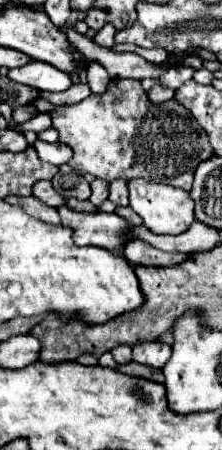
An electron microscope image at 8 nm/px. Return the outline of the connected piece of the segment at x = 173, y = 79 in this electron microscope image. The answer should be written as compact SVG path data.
M171 66L171 68L165 70L165 74L159 80L161 80L161 86L177 90L181 84L185 84L187 80L191 80L193 72L195 70L189 68L189 66Z

